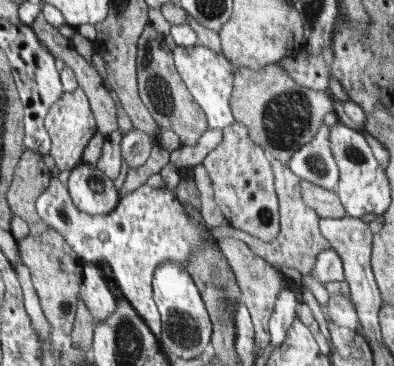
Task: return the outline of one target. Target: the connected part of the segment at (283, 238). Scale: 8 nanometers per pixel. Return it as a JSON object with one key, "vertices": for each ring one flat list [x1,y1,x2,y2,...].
{"vertices":[[268,157,270,167,274,175,274,189,276,191,279,203,279,223,280,230,276,240,272,242,263,242,262,240,251,236,250,234,239,229,228,226,218,226,213,228,212,235,217,240,222,237,231,237,246,243,250,250,265,259,272,265,280,265,280,267,290,267,296,269,302,276,310,276,314,269,317,255,323,251,330,249,330,243,321,235,318,227,320,216,316,214,310,207,304,204,302,200,302,191,300,188,300,180,288,166,284,166,279,160]]}

